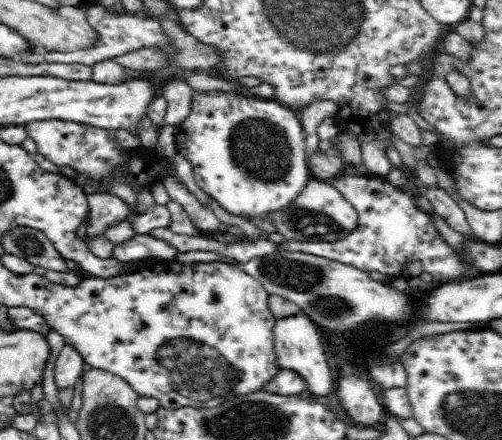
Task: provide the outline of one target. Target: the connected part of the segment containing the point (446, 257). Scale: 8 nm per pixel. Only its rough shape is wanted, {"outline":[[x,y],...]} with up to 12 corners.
{"outline":[[327,182],[357,210],[338,242],[279,244],[364,272],[452,281],[464,263],[411,192]]}

